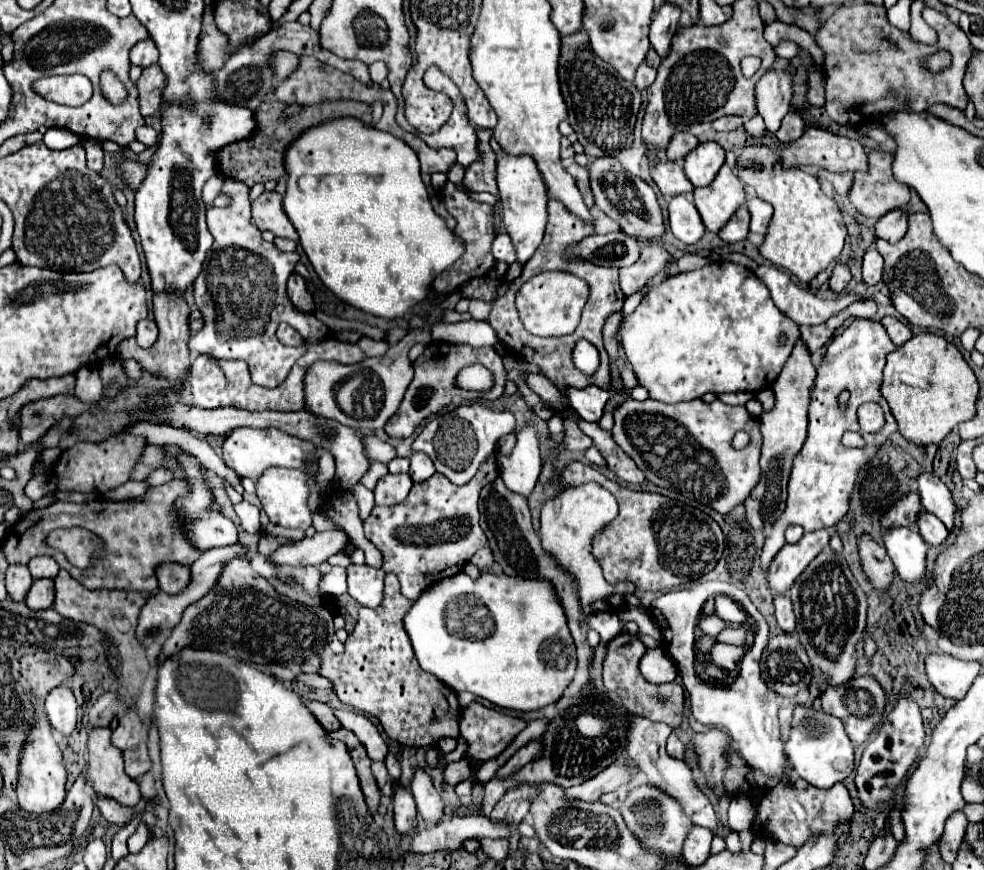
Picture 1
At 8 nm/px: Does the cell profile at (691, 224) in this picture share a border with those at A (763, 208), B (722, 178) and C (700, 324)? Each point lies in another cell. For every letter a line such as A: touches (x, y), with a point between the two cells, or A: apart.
A: apart
B: touches (699, 214)
C: apart

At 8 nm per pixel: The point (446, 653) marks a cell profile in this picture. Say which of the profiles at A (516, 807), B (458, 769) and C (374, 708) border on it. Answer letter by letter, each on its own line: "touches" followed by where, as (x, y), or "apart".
A: apart
B: apart
C: touches (416, 657)

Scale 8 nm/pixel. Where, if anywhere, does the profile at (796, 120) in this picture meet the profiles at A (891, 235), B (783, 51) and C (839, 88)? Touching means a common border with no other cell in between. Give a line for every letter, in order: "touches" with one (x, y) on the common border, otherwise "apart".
A: apart
B: apart
C: apart

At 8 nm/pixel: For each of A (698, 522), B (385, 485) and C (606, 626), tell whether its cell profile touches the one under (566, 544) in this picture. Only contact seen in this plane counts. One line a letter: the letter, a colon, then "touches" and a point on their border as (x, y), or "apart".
A: touches (601, 528)
B: apart
C: touches (601, 610)

